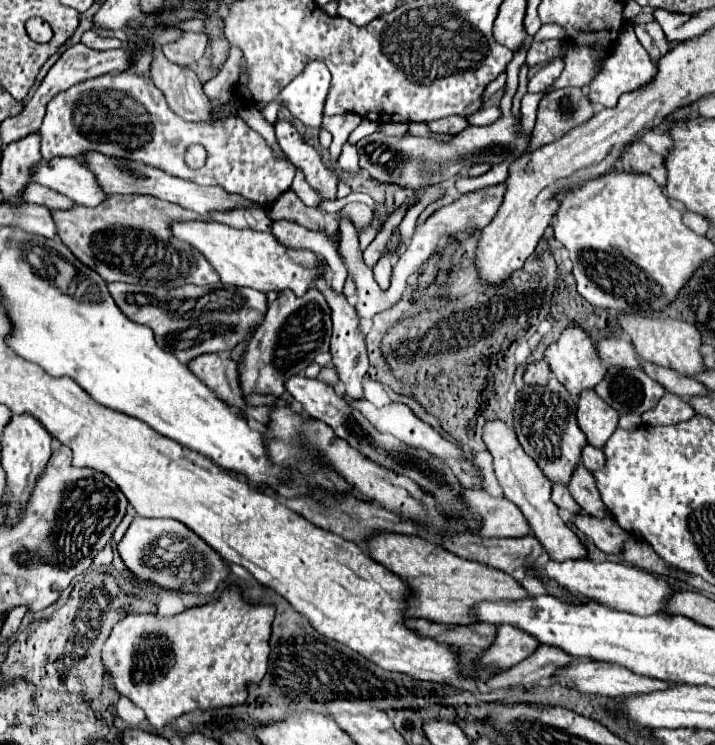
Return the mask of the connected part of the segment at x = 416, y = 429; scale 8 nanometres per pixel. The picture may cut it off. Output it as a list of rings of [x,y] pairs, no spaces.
[[[348,399],[348,403],[350,403],[352,407],[356,407],[364,417],[368,417],[370,423],[374,423],[374,427],[376,427],[378,431],[392,433],[392,435],[394,435],[396,439],[400,439],[402,443],[406,443],[406,445],[410,445],[410,447],[420,447],[420,449],[424,449],[424,451],[440,457],[440,459],[454,471],[454,475],[460,479],[460,483],[464,483],[464,487],[474,487],[474,485],[472,485],[472,479],[460,469],[460,459],[464,457],[464,451],[460,451],[460,449],[456,447],[456,443],[448,441],[448,439],[442,437],[438,431],[434,431],[428,423],[420,421],[406,405],[402,405],[402,403],[392,403],[392,405],[386,405],[386,407],[374,407],[374,405],[372,405],[370,401],[366,401],[366,399],[362,399],[362,401],[350,401],[350,399]]]

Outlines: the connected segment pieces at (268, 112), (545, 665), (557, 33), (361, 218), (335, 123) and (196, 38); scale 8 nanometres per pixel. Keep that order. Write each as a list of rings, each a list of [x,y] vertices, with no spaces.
[[[280,97],[276,98],[270,102],[263,110],[261,110],[263,117],[268,122],[274,124],[277,120],[277,114],[281,105],[282,103],[280,103]]]
[[[538,647],[528,659],[522,663],[514,665],[512,669],[490,677],[486,681],[488,689],[500,689],[500,687],[514,687],[514,685],[524,685],[530,687],[546,677],[556,675],[562,667],[568,667],[576,659],[570,659],[564,651],[558,651],[558,647]]]
[[[550,23],[550,25],[542,25],[540,31],[534,35],[534,41],[544,41],[544,39],[564,39],[566,31],[562,31],[562,27]]]
[[[348,203],[342,213],[350,215],[352,223],[356,225],[356,229],[366,227],[370,223],[370,219],[372,219],[372,209],[368,205],[364,205],[364,203]]]
[[[344,113],[344,115],[336,115],[336,117],[322,117],[322,129],[332,133],[332,145],[330,145],[330,155],[336,161],[336,157],[340,155],[342,145],[346,143],[348,135],[360,125],[362,117],[356,113]]]
[[[184,31],[174,43],[162,45],[162,51],[166,59],[174,61],[176,65],[192,65],[196,63],[206,49],[206,35],[204,33],[194,33],[194,31]]]

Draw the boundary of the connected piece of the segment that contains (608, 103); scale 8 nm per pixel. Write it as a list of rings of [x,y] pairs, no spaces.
[[[626,23],[618,37],[618,43],[614,45],[614,51],[610,51],[610,55],[602,63],[600,73],[590,81],[588,99],[594,107],[596,105],[598,107],[614,107],[622,93],[628,93],[628,91],[634,91],[634,89],[646,85],[654,75],[656,75],[656,65],[650,61],[646,49],[638,43],[632,23]]]

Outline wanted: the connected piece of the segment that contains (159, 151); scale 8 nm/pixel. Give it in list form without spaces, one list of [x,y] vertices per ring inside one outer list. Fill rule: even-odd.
[[[132,73],[100,75],[70,87],[70,91],[58,93],[48,103],[40,127],[40,145],[44,161],[98,151],[106,157],[146,163],[198,185],[222,187],[226,193],[242,195],[262,207],[272,205],[286,189],[290,189],[298,171],[298,167],[286,157],[276,157],[264,137],[252,131],[238,115],[230,115],[222,121],[186,123],[168,109],[162,91],[154,87],[148,75]],[[192,143],[202,143],[208,151],[206,165],[194,171],[184,163],[184,151]]]

